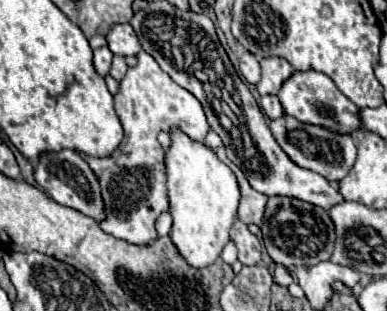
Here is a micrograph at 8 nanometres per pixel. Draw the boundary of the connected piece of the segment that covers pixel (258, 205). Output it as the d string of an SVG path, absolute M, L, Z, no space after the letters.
M217 148L215 154L219 156L221 162L225 162L237 176L237 182L239 182L239 188L241 188L241 202L239 202L239 212L237 212L237 218L243 222L243 224L261 224L263 220L263 212L265 212L265 204L267 204L267 196L253 190L251 184L245 180L241 168L237 168L227 156L225 156L225 148Z

